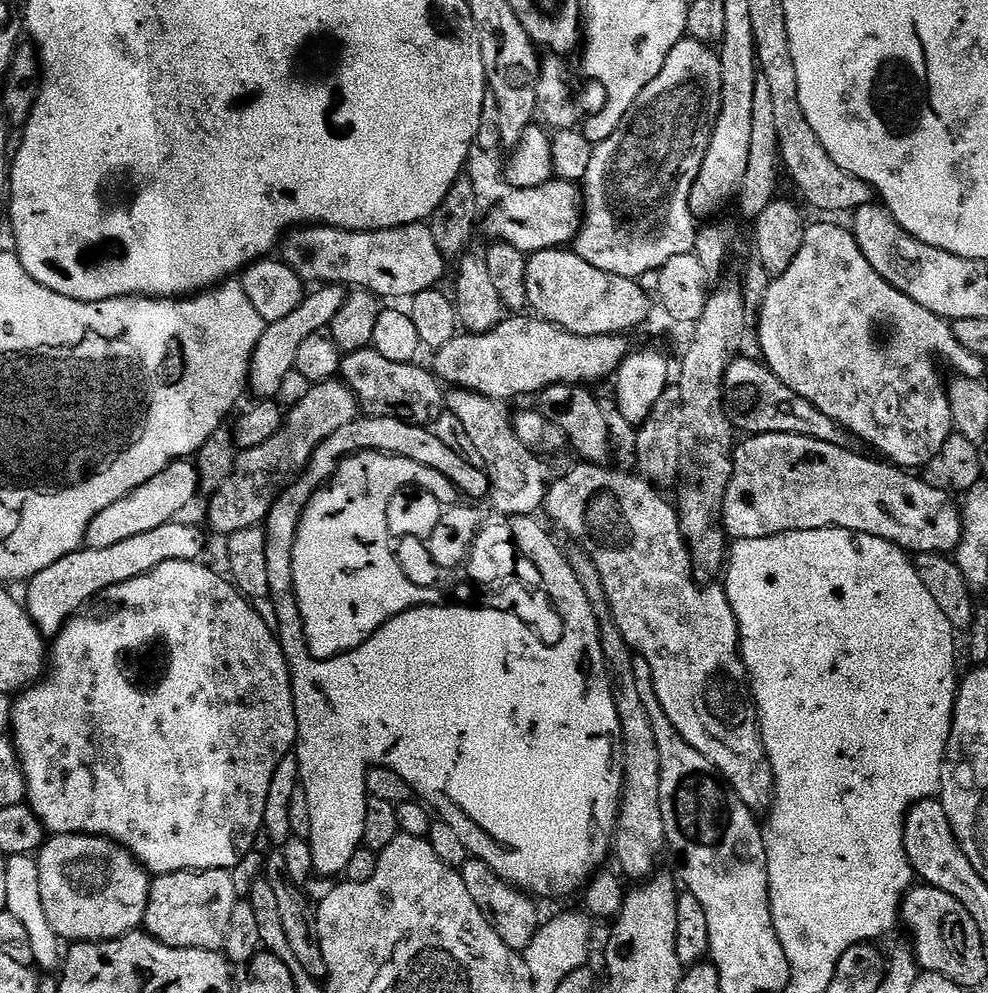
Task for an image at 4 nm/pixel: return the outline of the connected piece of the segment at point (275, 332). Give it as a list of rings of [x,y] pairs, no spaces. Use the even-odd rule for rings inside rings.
[[[330,284],[315,289],[317,292],[309,291],[304,297],[302,306],[294,310],[282,322],[274,322],[265,327],[262,338],[258,338],[258,346],[252,355],[252,365],[248,367],[248,388],[256,398],[276,398],[283,390],[288,375],[293,375],[296,359],[298,358],[298,346],[310,338],[310,334],[323,332],[331,325],[334,314],[342,310],[346,302],[348,292],[341,285]]]

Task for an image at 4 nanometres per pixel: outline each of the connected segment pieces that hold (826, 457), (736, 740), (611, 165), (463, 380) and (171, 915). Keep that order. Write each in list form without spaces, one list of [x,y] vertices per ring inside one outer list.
[[[762,434],[761,436],[749,435],[745,442],[737,443],[734,449],[734,467],[732,470],[732,481],[728,483],[728,493],[724,495],[724,531],[729,537],[736,540],[757,540],[767,536],[777,536],[783,532],[797,532],[797,530],[822,529],[838,527],[849,529],[851,532],[869,533],[874,537],[880,537],[893,544],[899,545],[905,551],[912,554],[939,553],[940,555],[950,554],[955,551],[958,542],[961,540],[961,514],[957,501],[942,488],[924,482],[905,469],[876,459],[872,460],[862,456],[849,447],[838,447],[834,443],[822,442],[812,439],[809,436],[795,436],[794,434]]]
[[[587,462],[577,465],[565,476],[549,483],[548,495],[544,498],[546,513],[580,543],[577,545],[594,562],[602,578],[612,620],[633,653],[650,662],[658,702],[662,702],[662,710],[666,710],[666,718],[670,718],[674,730],[714,765],[752,813],[767,813],[772,806],[776,783],[760,737],[756,702],[752,699],[744,659],[740,657],[740,631],[728,593],[719,583],[708,582],[703,586],[698,583],[680,528],[679,511],[673,505],[671,508],[643,475],[611,472],[611,467]]]
[[[691,38],[680,40],[670,50],[662,70],[658,70],[658,78],[650,82],[640,91],[638,98],[632,104],[632,109],[622,118],[622,122],[606,138],[592,149],[590,158],[590,168],[586,170],[582,181],[582,223],[574,237],[574,251],[581,256],[590,266],[598,266],[598,270],[606,270],[610,274],[625,276],[631,280],[644,278],[647,272],[656,274],[660,268],[666,266],[666,262],[675,255],[686,255],[691,253],[696,246],[696,233],[698,231],[698,221],[690,210],[690,190],[694,190],[694,182],[698,178],[698,170],[702,170],[702,162],[706,158],[706,150],[710,146],[710,138],[714,126],[718,122],[718,114],[722,110],[722,66],[720,57],[715,47],[696,41]]]
[[[532,314],[511,316],[488,332],[457,334],[446,346],[435,349],[435,375],[445,385],[468,388],[491,400],[505,402],[515,396],[535,397],[552,384],[595,385],[595,380],[615,377],[630,353],[624,341],[627,339],[620,334],[579,336]]]
[[[226,868],[201,872],[171,872],[150,883],[143,931],[171,948],[197,948],[220,952],[230,930],[230,918],[238,899],[236,880]]]

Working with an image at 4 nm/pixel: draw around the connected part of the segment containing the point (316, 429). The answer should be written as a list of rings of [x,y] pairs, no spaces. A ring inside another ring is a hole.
[[[333,378],[321,384],[311,385],[309,392],[291,409],[287,409],[284,424],[274,434],[274,438],[266,438],[260,446],[245,448],[237,455],[236,465],[226,478],[226,482],[217,492],[211,493],[208,504],[208,524],[224,538],[238,530],[255,528],[263,525],[268,519],[272,503],[284,488],[320,451],[320,444],[334,434],[334,430],[342,430],[342,426],[350,426],[358,418],[356,396],[347,384]]]

